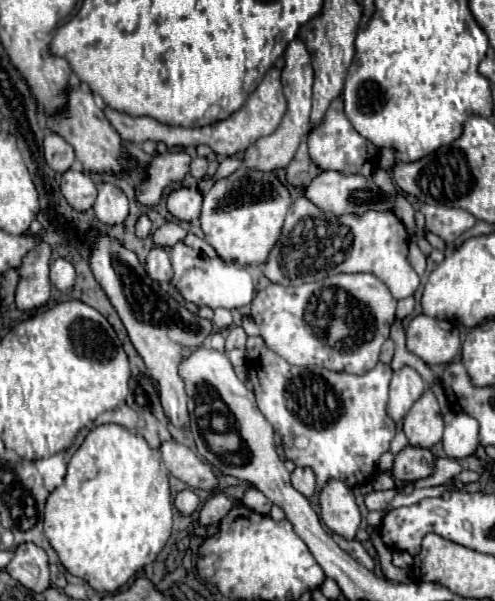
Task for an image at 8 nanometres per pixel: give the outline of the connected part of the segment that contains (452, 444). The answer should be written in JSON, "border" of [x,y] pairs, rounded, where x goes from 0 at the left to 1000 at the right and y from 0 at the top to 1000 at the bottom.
{"border":[[[901,687],[897,691],[897,750],[913,764],[933,764],[958,757],[966,744],[966,704],[937,687]]]}

